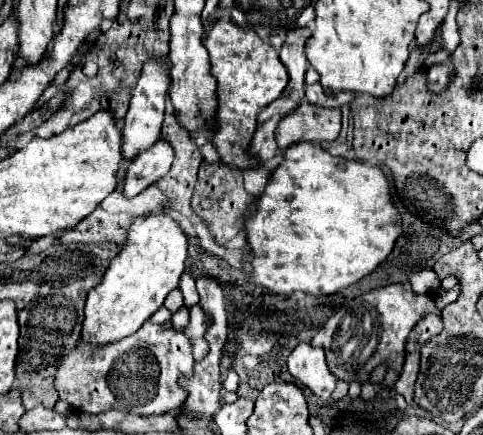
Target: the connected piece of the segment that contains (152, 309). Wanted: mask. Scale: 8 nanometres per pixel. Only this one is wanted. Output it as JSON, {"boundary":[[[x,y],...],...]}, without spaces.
{"boundary":[[[152,213],[132,223],[128,241],[112,259],[98,287],[88,293],[84,329],[80,343],[104,347],[136,333],[164,303],[166,295],[178,287],[188,257],[188,239],[180,225],[166,213]]]}

